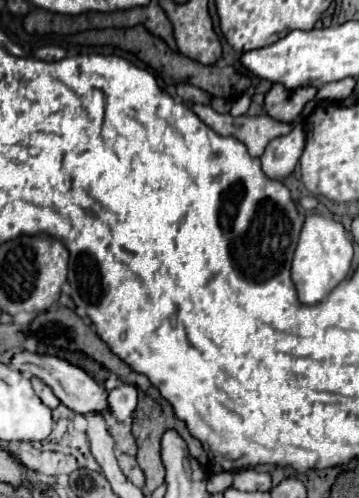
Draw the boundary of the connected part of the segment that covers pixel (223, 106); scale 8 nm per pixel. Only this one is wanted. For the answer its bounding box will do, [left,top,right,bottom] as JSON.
[192,97,294,157]

